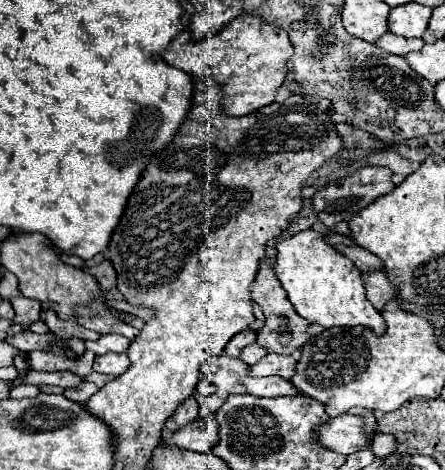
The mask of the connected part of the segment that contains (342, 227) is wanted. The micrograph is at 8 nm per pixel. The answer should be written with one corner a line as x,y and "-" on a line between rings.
376,165
376,167
362,167
358,169
356,173
344,177
340,183
330,183
326,185
324,189
316,191
314,197
312,197
312,209
314,213
320,217
320,221
334,233
340,233
340,235
350,235
350,229
348,229
348,221
352,219
354,213
358,213
362,208
366,207
380,195
386,195
394,189
396,185
392,183
392,171
388,167
382,167
382,165

